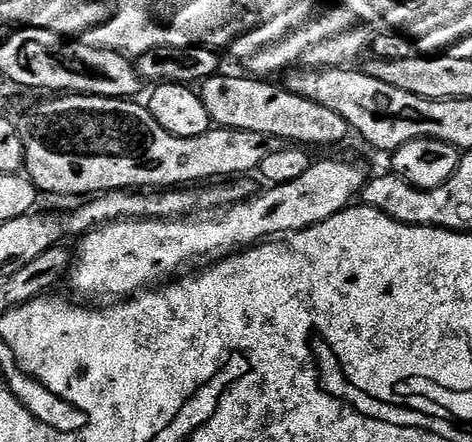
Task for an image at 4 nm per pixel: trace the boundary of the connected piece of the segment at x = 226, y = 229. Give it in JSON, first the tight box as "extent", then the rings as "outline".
{"extent":[68,158,368,300],"outline":[[[326,158],[323,162],[311,161],[308,172],[304,172],[304,176],[300,176],[297,180],[292,180],[292,184],[271,186],[263,189],[263,194],[262,191],[255,193],[253,198],[237,202],[235,206],[228,206],[217,212],[207,213],[205,216],[126,218],[122,222],[109,222],[107,226],[98,226],[77,239],[78,250],[76,246],[72,254],[68,282],[74,285],[76,293],[86,297],[83,299],[121,300],[135,292],[153,287],[163,280],[173,279],[187,268],[197,267],[207,260],[217,260],[227,252],[241,252],[257,246],[260,242],[274,240],[279,236],[294,234],[298,230],[320,224],[328,220],[328,216],[338,214],[351,205],[361,195],[362,187],[367,181],[368,174],[365,174],[356,163],[341,162],[338,158]]]}

